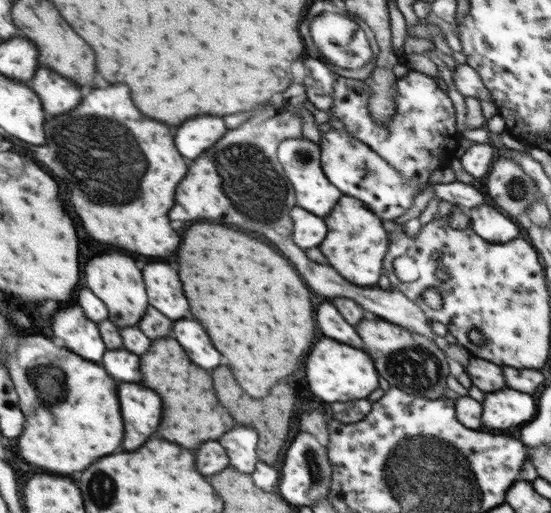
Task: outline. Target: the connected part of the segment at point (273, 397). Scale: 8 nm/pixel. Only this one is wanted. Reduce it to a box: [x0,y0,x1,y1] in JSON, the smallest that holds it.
[213,366,295,465]

